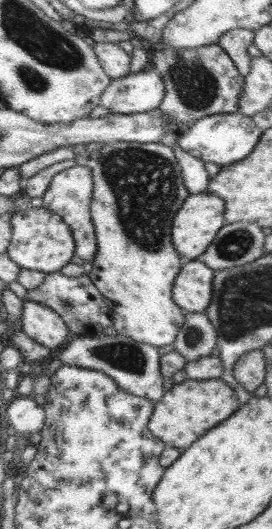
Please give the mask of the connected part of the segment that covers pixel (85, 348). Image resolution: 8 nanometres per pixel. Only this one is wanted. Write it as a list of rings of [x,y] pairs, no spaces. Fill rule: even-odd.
[[[119,333],[97,337],[74,336],[60,350],[59,358],[63,365],[104,372],[115,381],[121,390],[148,398],[153,402],[161,400],[166,391],[163,388],[164,376],[160,371],[161,354],[157,351],[157,347],[134,341]]]

